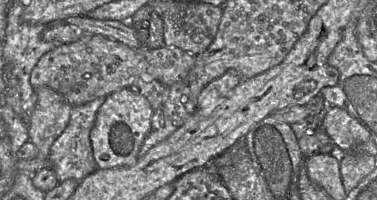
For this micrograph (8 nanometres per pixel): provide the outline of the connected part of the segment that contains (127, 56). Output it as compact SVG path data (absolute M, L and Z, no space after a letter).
M91 34L71 43L58 44L53 50L45 53L33 68L30 82L33 88L49 87L61 94L72 106L80 106L101 96L108 96L120 89L131 87L139 78L146 81L157 80L170 87L188 75L195 64L195 56L178 47L165 45L159 48L145 46L131 48L105 36Z

